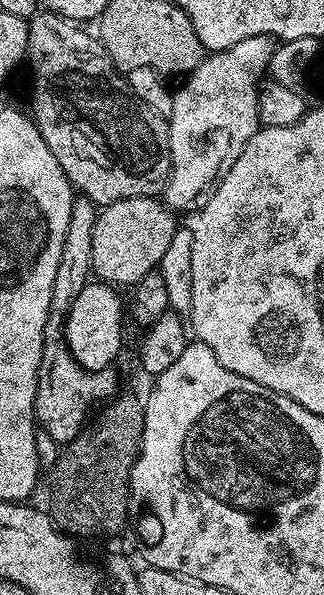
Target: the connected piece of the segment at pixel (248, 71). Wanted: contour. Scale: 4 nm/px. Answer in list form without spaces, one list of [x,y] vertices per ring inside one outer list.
[[[253,36],[241,40],[239,44],[231,44],[231,48],[226,50],[206,53],[204,60],[182,81],[185,83],[173,90],[173,107],[167,115],[169,176],[163,187],[163,201],[170,210],[196,212],[205,206],[207,200],[211,200],[213,190],[223,180],[223,176],[227,176],[231,164],[239,160],[251,136],[257,134],[261,126],[257,111],[257,91],[259,83],[266,77],[274,49],[274,39],[267,36]]]

